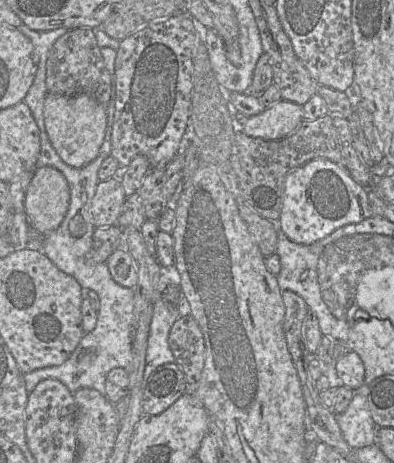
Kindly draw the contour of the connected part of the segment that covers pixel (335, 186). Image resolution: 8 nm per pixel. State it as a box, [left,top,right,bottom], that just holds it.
[279,158,372,245]

